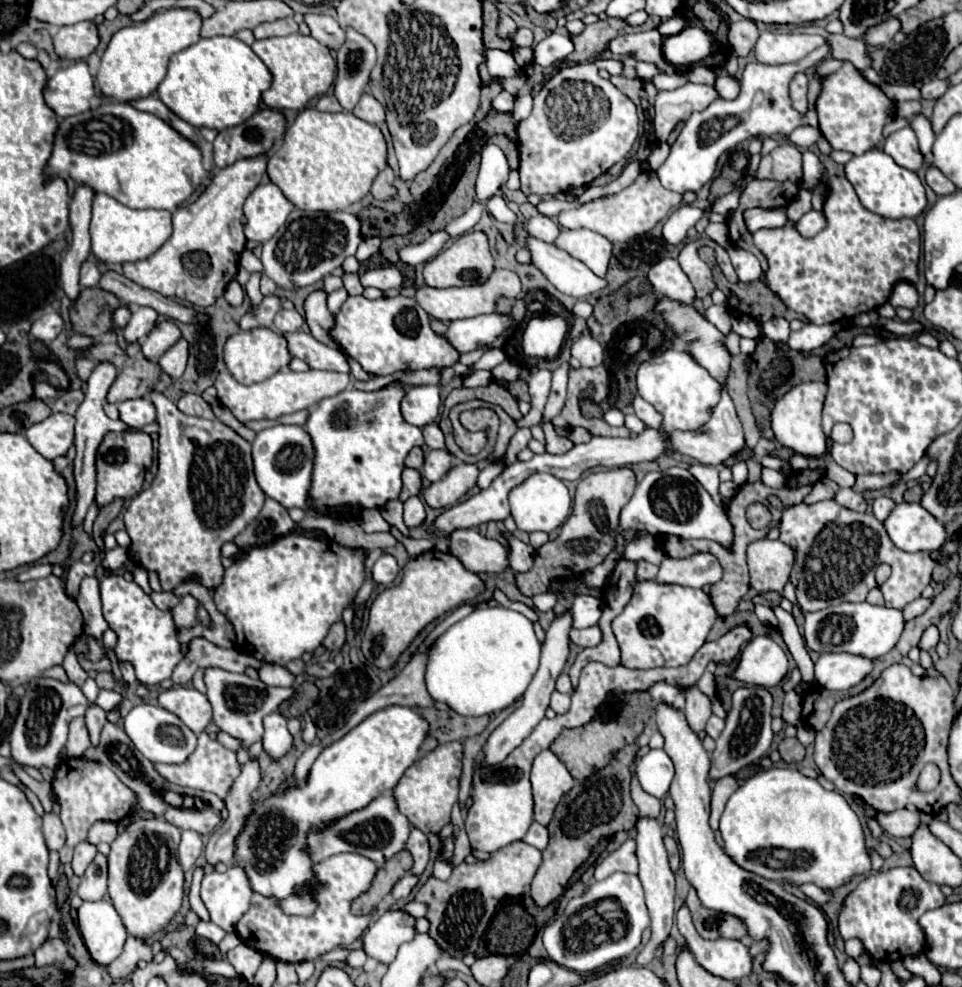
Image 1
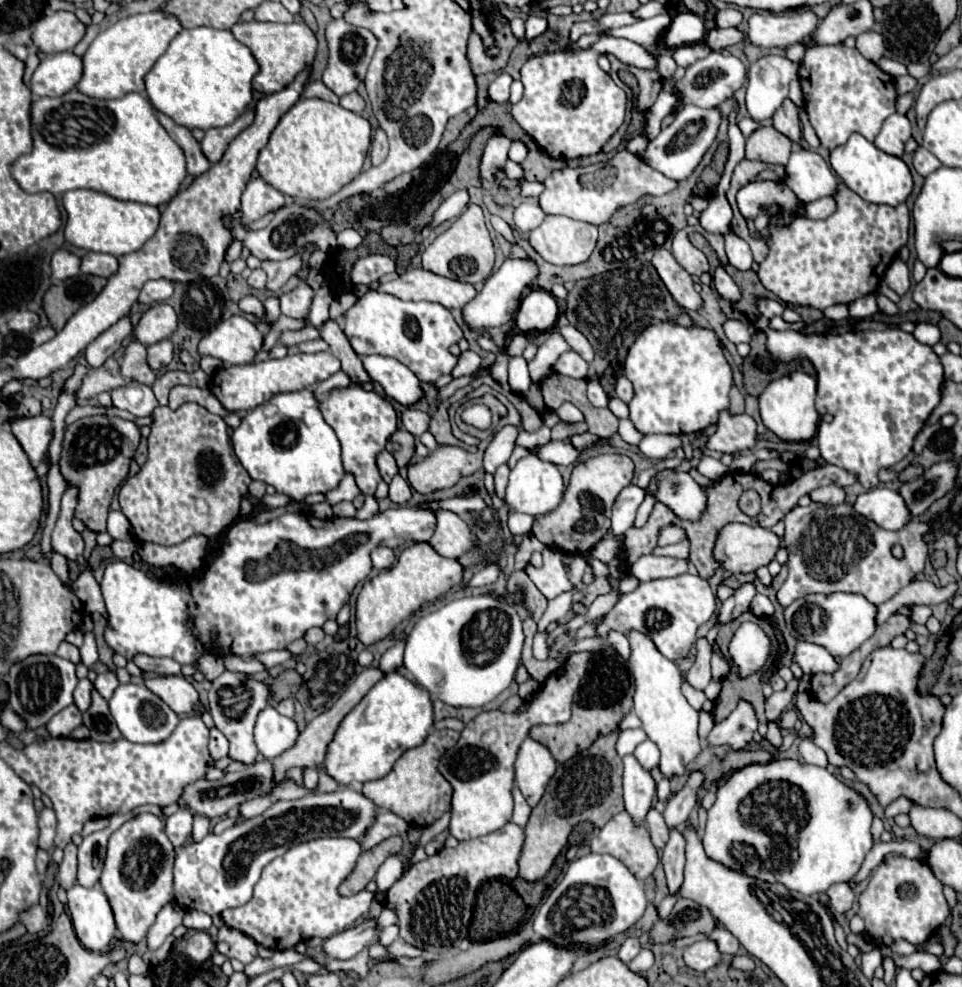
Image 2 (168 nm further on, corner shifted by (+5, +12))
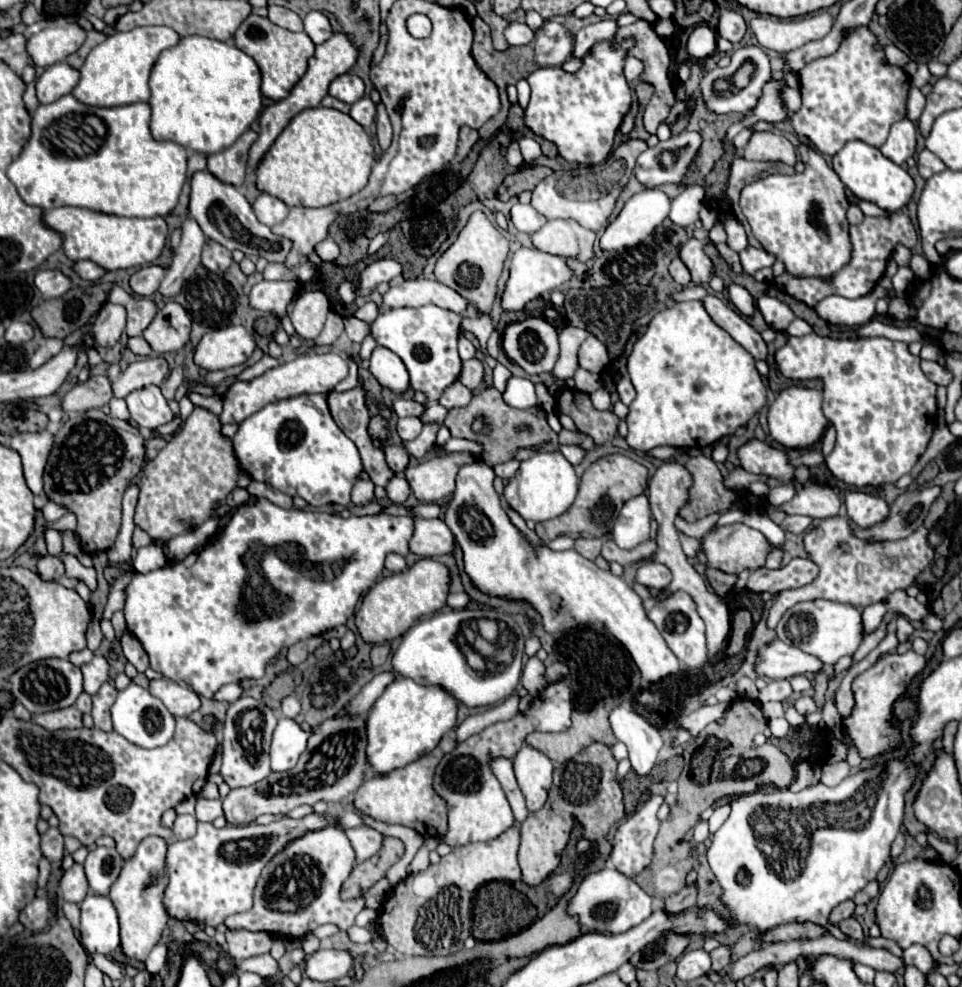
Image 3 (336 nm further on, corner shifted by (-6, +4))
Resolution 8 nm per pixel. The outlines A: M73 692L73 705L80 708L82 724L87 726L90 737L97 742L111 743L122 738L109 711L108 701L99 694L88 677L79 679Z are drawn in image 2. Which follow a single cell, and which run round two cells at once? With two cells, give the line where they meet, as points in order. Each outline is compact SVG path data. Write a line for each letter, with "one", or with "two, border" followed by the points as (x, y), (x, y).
A: two, border (93, 686), (90, 690), (90, 703), (82, 713)

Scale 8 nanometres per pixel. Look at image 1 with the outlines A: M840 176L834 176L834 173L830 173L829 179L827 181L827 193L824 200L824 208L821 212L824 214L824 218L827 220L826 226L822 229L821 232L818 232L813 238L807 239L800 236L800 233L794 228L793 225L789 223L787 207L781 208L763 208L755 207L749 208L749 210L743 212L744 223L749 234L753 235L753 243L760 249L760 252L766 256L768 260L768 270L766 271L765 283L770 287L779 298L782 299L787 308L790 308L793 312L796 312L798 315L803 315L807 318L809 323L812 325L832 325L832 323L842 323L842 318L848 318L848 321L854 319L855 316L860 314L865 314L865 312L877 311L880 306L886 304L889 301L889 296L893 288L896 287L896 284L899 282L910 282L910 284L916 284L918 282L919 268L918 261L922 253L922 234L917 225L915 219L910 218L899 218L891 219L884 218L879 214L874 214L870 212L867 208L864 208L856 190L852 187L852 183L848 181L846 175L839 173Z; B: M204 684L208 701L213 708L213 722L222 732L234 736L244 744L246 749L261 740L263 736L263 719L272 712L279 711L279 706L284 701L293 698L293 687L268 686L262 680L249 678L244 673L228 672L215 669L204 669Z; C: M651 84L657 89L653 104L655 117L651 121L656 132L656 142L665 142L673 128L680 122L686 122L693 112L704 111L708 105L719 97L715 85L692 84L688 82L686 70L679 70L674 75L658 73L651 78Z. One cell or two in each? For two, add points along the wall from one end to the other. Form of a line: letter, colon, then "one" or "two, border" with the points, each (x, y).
A: two, border (790, 224), (778, 228), (760, 228), (753, 235)
B: one
C: two, border (687, 82), (673, 89), (657, 91)

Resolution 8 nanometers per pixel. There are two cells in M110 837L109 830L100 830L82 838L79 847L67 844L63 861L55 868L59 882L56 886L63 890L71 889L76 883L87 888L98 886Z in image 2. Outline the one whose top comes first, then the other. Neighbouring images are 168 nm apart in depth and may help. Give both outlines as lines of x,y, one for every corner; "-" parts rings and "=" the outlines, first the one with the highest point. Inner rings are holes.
100,830
82,838
77,855
77,883
81,886
98,886
106,858
107,838
110,837
109,830
=
73,843
67,844
64,849
63,861
56,866
57,883
56,886
63,890
69,890
77,883
78,872
78,846

